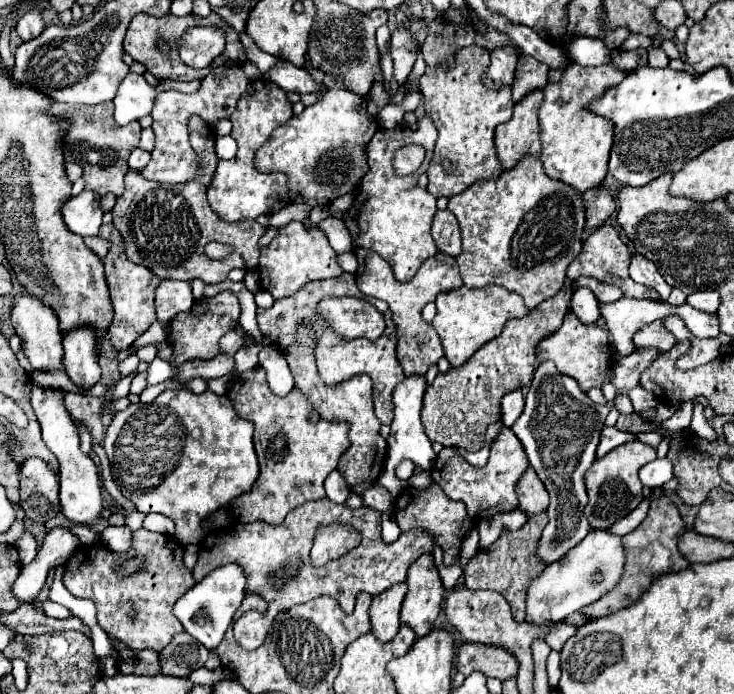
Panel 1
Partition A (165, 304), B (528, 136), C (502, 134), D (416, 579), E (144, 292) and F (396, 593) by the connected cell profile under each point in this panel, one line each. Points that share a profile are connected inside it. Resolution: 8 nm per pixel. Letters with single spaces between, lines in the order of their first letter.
A
B C
D
E
F

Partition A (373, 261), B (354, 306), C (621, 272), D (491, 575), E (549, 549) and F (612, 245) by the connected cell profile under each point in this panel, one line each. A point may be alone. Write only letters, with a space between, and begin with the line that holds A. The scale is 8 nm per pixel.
A
B
C F
D
E

